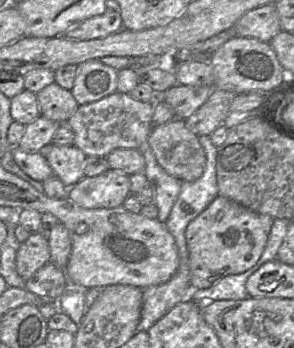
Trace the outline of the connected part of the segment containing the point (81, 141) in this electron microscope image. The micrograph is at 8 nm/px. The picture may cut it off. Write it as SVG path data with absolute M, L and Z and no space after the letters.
M116 91L99 101L79 105L67 121L74 133L74 145L88 156L107 156L118 148L145 147L152 131L154 103L141 102L128 93Z

